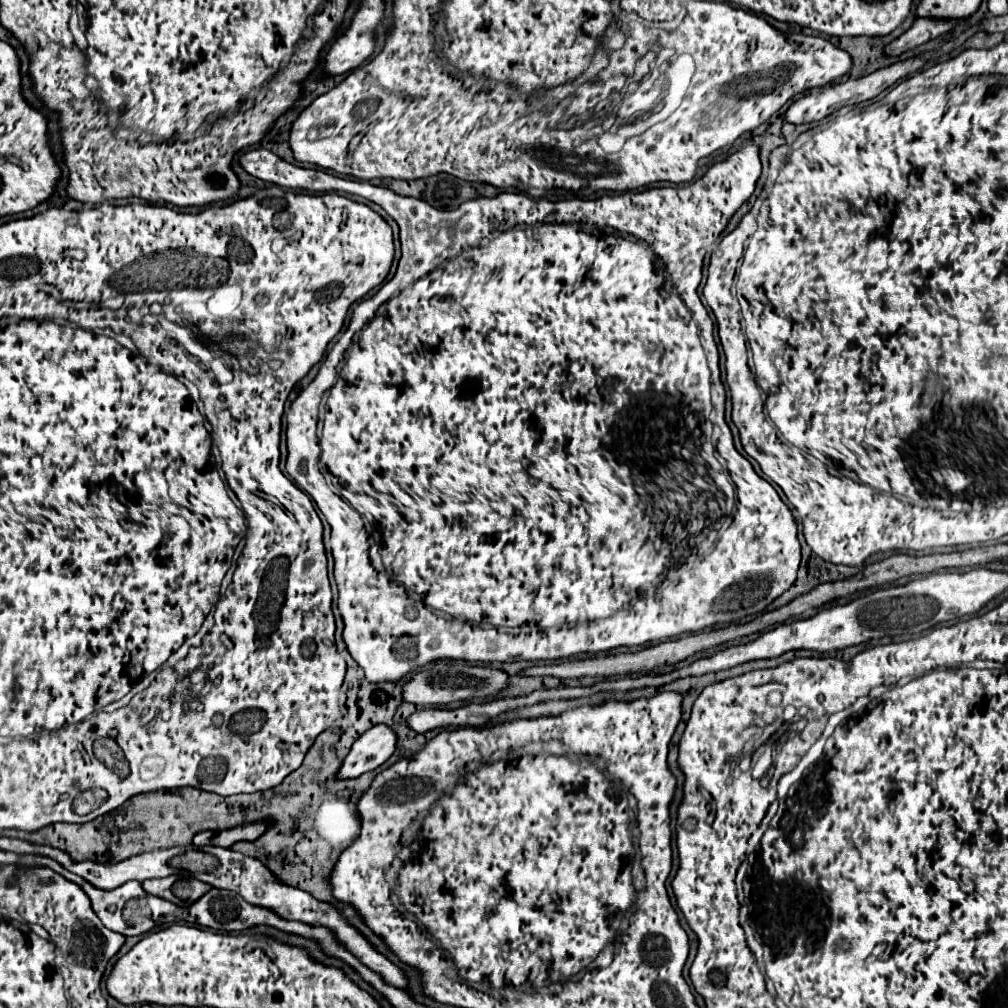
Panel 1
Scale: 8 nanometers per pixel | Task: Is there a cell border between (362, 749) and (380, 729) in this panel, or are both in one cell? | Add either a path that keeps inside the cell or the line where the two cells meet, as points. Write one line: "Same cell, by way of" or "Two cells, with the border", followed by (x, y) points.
Same cell, by way of (369, 739)

